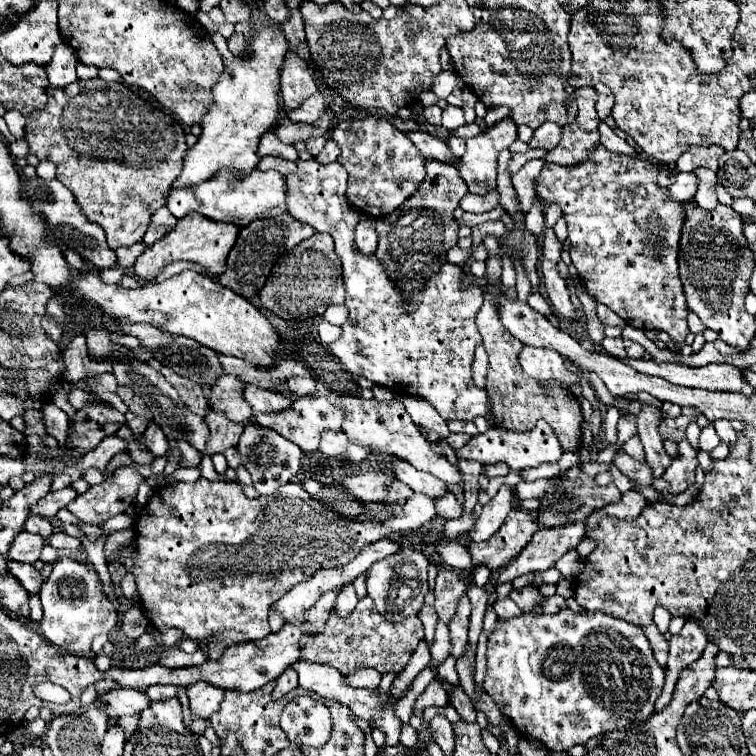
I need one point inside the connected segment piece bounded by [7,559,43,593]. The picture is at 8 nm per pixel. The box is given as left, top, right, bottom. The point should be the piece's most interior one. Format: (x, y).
(27, 575)

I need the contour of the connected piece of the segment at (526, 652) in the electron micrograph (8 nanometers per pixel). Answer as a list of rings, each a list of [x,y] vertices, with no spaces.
[[[561,609],[555,615],[529,615],[523,613],[521,617],[513,617],[507,621],[499,621],[497,629],[489,635],[487,641],[487,675],[483,681],[485,693],[489,693],[497,705],[503,705],[503,713],[511,719],[511,723],[517,727],[519,735],[523,737],[533,737],[539,739],[549,751],[569,751],[573,745],[585,745],[591,737],[605,735],[613,729],[627,729],[631,725],[639,725],[641,721],[649,719],[653,715],[653,705],[659,699],[661,691],[665,685],[665,669],[655,661],[653,649],[649,639],[643,633],[643,627],[633,625],[625,619],[607,615],[603,611],[571,611],[571,609]]]

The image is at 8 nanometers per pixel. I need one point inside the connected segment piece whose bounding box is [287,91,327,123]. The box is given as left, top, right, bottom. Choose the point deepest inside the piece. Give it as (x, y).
(310, 109)

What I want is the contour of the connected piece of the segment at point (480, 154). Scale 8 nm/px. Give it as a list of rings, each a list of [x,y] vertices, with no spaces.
[[[499,121],[485,133],[465,141],[467,149],[461,157],[459,173],[471,193],[483,195],[495,187],[497,155],[517,139],[517,125],[513,121]]]

